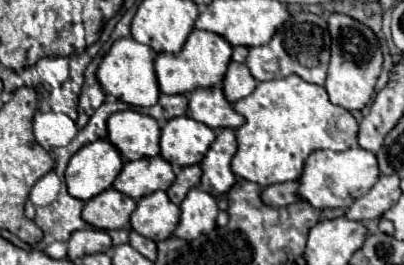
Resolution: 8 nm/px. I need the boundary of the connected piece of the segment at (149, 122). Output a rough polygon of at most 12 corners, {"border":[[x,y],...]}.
{"border":[[134,110],[108,118],[108,140],[124,160],[160,154],[160,126]]}

